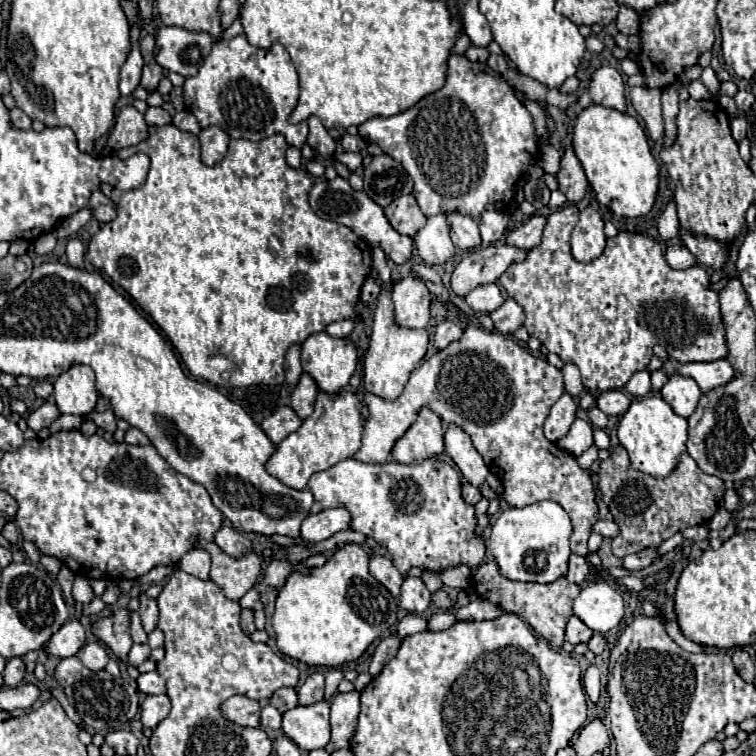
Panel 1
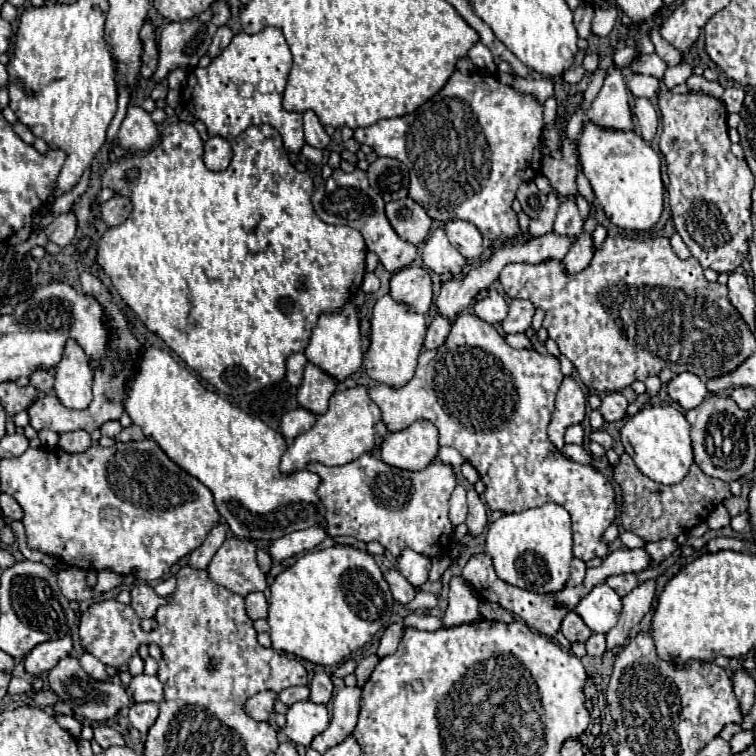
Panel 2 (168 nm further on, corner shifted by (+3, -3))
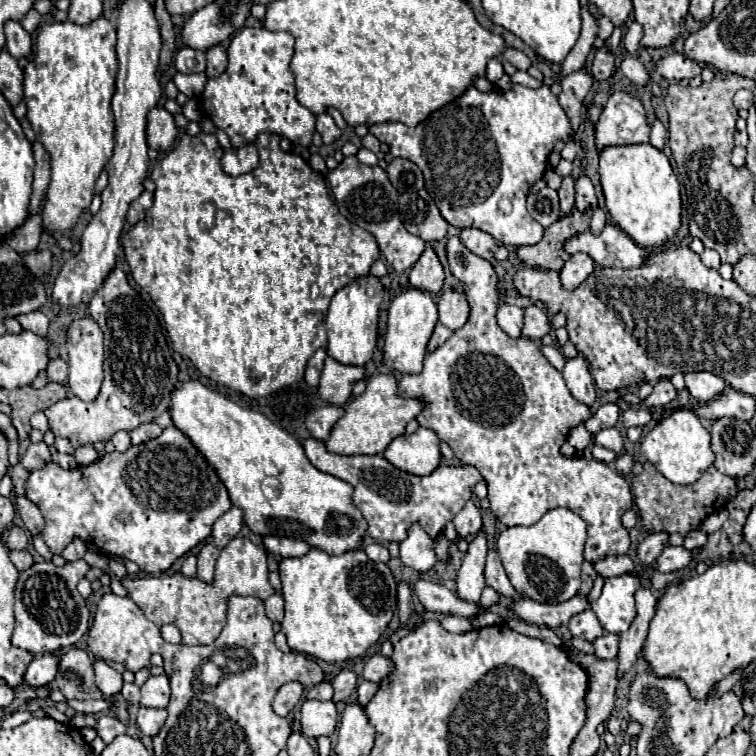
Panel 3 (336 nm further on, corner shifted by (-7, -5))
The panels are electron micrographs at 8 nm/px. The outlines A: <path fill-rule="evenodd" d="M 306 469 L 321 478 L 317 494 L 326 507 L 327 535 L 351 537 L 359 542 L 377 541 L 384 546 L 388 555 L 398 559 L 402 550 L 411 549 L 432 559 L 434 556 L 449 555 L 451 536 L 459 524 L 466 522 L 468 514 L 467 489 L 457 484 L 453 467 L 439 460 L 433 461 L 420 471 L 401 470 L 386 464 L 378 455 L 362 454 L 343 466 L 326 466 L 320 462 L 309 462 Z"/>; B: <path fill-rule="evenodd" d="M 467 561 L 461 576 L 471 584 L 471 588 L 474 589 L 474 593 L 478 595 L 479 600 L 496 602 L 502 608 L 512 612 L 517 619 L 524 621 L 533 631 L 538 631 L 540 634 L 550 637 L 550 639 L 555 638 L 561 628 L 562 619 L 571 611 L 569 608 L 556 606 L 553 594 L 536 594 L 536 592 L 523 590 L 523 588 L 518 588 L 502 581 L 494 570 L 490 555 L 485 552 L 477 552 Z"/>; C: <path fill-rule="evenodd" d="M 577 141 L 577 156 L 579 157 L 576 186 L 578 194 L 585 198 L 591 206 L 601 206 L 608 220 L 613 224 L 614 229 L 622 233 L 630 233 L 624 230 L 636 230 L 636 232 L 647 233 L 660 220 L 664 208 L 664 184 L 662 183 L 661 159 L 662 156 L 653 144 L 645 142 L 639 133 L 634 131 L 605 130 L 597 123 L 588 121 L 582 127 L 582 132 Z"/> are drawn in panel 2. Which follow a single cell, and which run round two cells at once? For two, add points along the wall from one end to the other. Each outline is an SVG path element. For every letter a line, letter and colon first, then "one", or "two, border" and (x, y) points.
A: two, border (458, 484), (451, 491), (448, 499), (448, 517), (454, 527)
B: one
C: two, border (580, 164), (581, 171), (591, 186), (594, 203)

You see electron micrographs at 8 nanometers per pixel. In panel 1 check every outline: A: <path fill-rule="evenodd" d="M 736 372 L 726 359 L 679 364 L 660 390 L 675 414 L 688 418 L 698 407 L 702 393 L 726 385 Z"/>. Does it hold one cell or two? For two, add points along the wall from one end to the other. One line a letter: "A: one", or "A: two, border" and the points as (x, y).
A: two, border (673, 373), (690, 377), (702, 392)

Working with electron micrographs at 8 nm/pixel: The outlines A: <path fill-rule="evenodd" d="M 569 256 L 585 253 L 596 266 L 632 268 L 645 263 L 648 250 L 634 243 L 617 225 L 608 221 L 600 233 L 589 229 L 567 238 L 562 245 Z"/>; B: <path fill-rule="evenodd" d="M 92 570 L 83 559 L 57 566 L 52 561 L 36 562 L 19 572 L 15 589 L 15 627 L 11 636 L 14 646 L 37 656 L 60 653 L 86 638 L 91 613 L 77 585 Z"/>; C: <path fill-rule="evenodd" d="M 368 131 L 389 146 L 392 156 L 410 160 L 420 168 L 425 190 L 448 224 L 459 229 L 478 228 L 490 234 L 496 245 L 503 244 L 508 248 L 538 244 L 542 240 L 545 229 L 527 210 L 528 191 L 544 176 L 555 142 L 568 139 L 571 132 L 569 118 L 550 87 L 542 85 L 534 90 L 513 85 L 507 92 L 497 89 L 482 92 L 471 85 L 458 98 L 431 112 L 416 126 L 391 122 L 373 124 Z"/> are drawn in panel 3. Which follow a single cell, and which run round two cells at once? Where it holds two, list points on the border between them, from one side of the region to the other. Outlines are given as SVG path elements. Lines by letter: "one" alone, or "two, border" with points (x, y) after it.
A: one
B: one
C: one

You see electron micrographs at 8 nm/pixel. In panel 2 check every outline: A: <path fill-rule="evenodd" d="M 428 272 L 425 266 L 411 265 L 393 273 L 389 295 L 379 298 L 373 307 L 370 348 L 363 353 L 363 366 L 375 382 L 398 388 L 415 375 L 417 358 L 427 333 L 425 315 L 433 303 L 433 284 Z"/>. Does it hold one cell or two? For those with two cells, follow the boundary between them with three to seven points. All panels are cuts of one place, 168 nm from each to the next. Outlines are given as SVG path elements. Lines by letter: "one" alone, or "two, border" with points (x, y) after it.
A: two, border (389, 295), (404, 302), (412, 310), (421, 312), (424, 315)

